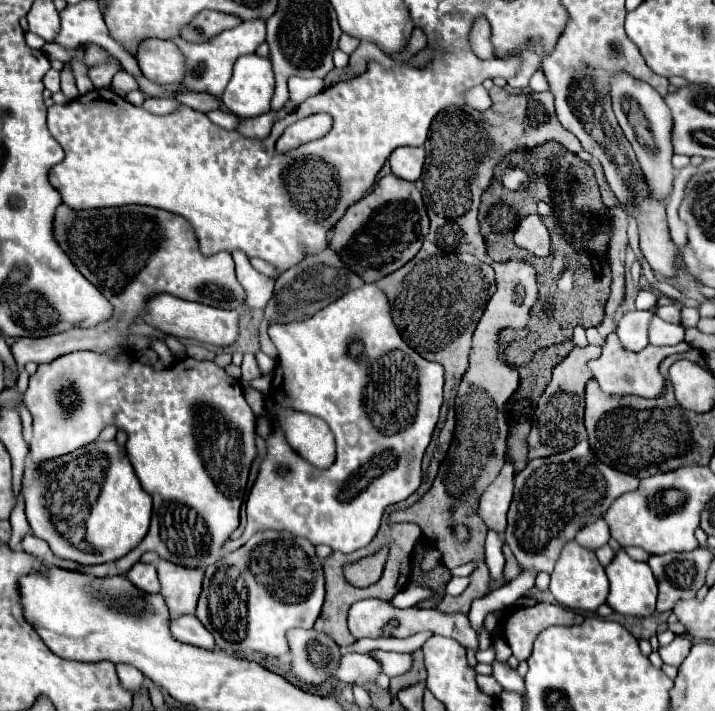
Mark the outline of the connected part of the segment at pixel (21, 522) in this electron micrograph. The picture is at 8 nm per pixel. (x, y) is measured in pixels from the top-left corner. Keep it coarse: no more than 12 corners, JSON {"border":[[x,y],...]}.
{"border":[[21,496],[11,512],[13,534],[9,548],[17,548],[29,534],[29,522]]}

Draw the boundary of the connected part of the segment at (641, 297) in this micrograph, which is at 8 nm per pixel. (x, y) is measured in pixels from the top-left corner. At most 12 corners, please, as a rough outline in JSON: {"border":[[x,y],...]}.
{"border":[[640,291],[636,308],[649,310],[658,296],[652,291]]}

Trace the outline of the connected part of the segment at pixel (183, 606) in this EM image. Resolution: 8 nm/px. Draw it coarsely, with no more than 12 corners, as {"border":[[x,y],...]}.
{"border":[[157,564],[171,618],[195,614],[203,570]]}

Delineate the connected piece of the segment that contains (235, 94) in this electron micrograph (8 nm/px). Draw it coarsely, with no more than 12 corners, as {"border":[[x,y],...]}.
{"border":[[251,54],[235,62],[221,100],[251,118],[271,110],[271,60]]}

